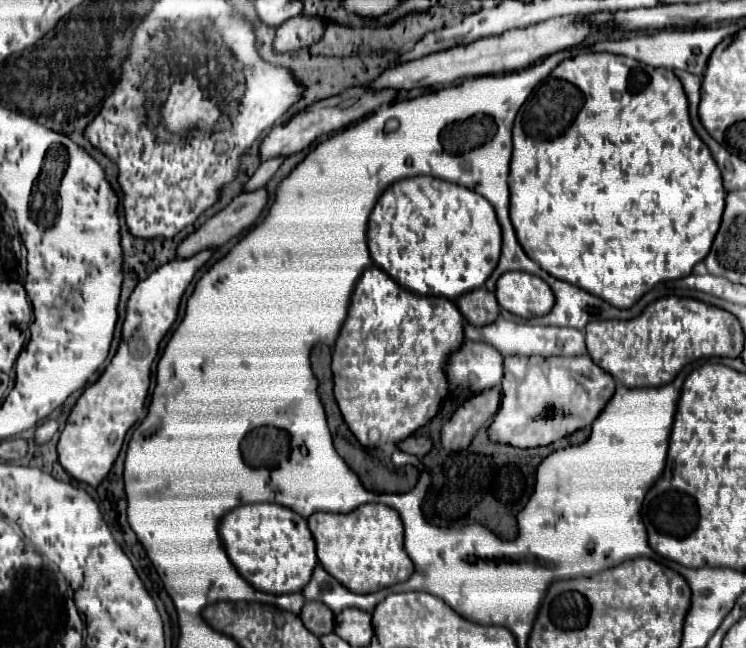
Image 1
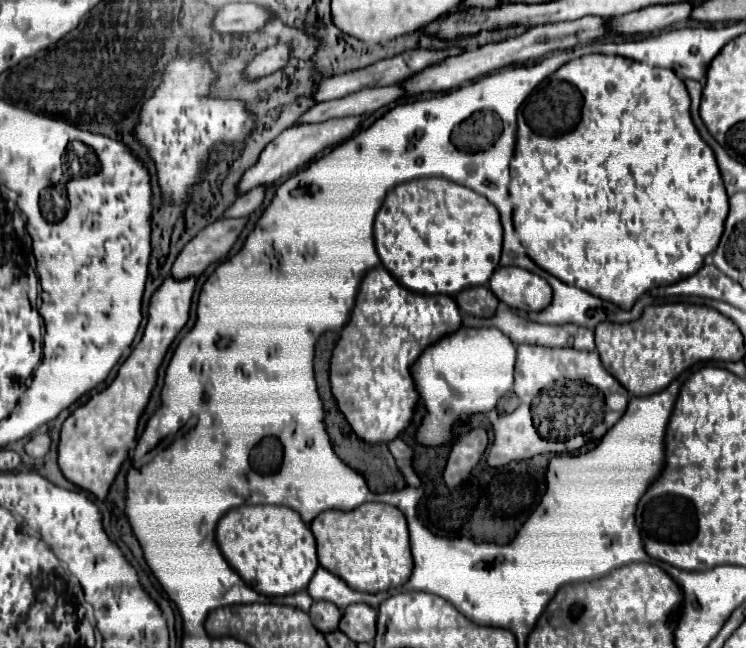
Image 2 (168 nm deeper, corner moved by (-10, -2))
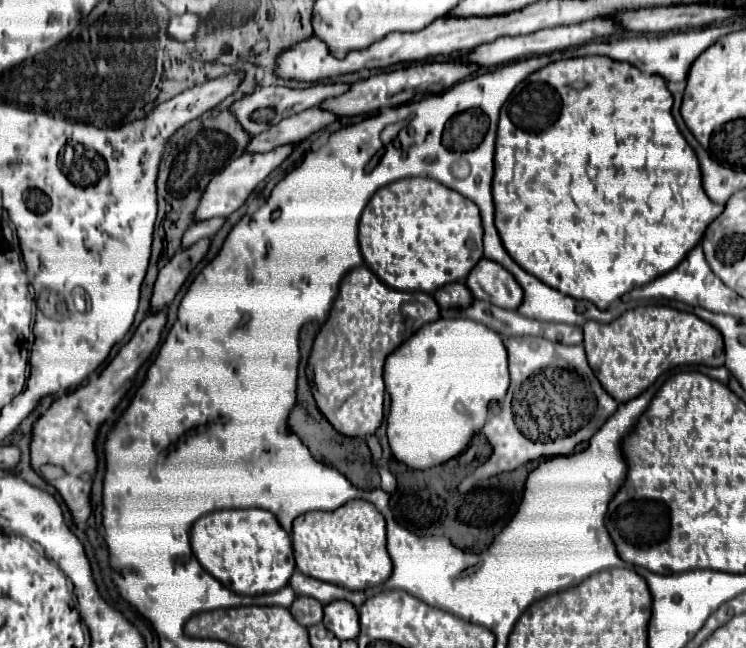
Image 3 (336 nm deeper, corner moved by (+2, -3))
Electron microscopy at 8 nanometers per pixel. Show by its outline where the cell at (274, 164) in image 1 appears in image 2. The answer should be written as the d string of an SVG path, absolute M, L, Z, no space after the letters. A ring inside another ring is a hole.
M254 188L242 196L236 198L236 204L232 204L224 214L222 218L246 218L248 214L252 214L264 200L264 188Z

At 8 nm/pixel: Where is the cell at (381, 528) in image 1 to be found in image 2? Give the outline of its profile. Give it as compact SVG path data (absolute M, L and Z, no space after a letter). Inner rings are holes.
M366 502L360 504L354 510L324 510L320 512L312 524L310 530L318 544L318 562L328 572L342 578L352 590L358 592L386 592L390 588L398 588L408 582L412 574L412 554L410 554L410 542L408 542L408 528L404 514L390 504L384 502Z

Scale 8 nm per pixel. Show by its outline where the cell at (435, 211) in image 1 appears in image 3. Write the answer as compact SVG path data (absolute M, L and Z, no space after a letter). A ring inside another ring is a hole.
M424 177L400 179L374 193L362 213L358 237L366 267L372 269L384 285L400 291L422 291L432 295L452 281L464 281L476 261L482 259L482 217L478 207L468 197Z

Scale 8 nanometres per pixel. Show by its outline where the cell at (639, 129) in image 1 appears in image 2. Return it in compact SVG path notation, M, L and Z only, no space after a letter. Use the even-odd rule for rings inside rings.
M590 54L560 66L552 76L542 82L536 92L530 94L526 104L522 106L522 118L518 118L516 132L516 150L510 164L510 196L514 204L512 220L514 230L524 246L526 254L546 272L562 280L564 284L576 284L578 288L592 292L592 296L600 296L602 300L614 302L616 306L628 310L632 304L652 286L674 284L676 280L684 280L684 276L692 276L702 268L704 258L716 250L716 244L724 230L724 220L728 214L728 196L724 184L720 180L720 170L714 160L714 152L700 138L692 118L690 118L690 96L686 86L672 70L652 68L644 62L634 62L622 56L604 56Z

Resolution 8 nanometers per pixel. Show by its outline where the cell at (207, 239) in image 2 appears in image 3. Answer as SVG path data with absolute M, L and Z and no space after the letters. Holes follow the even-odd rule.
M200 239L192 247L174 253L174 257L160 269L158 279L154 283L154 295L150 301L152 309L164 307L176 297L176 293L186 283L194 267L204 259L208 249L210 249L210 239Z

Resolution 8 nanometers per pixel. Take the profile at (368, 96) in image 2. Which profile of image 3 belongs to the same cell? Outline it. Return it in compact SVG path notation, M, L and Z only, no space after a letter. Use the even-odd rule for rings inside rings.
M312 107L312 109L306 109L306 111L300 111L292 117L286 117L282 119L280 123L272 125L270 129L266 129L264 133L256 135L250 145L248 145L248 153L264 153L264 151L270 151L278 145L284 145L284 143L296 143L296 141L302 141L306 137L310 137L312 133L328 127L330 123L338 121L340 117L336 117L336 113L332 111L326 111L322 107Z

